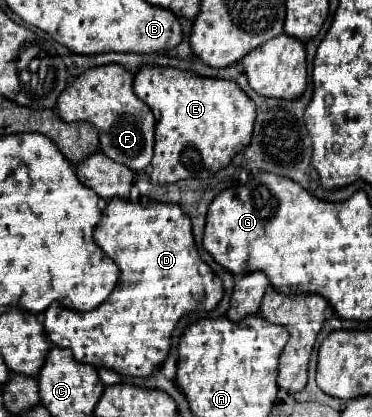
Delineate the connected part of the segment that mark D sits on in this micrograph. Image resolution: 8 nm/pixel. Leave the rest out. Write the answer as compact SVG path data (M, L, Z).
M115 197L107 203L93 237L101 251L121 267L121 275L111 293L111 301L107 299L97 309L87 313L69 311L61 305L51 305L43 313L45 333L53 345L71 349L73 357L79 363L93 365L97 369L105 367L119 375L149 377L165 363L171 349L171 337L179 319L193 311L213 311L223 297L223 283L199 257L189 217L177 205L157 201L153 205L141 205Z

